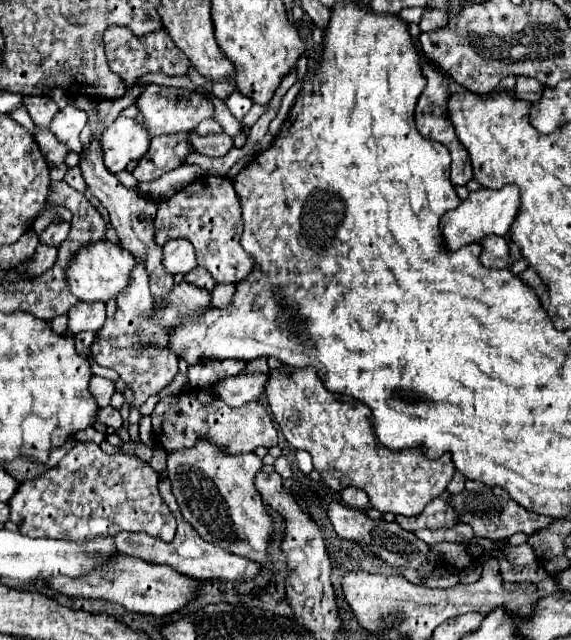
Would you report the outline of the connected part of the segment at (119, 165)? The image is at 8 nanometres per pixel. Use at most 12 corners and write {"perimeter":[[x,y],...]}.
{"perimeter":[[118,118],[102,136],[112,174],[142,158],[150,136],[142,124]]}

